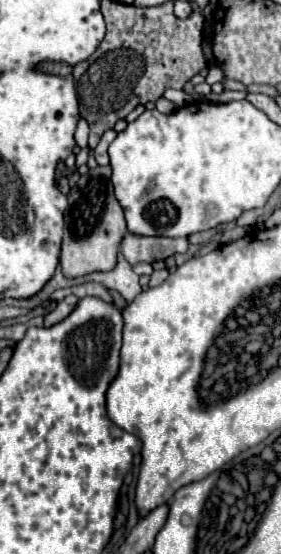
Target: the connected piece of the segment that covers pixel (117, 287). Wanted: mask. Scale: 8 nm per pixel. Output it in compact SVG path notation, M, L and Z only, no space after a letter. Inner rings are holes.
M123 256L117 258L117 268L109 270L109 272L91 272L91 274L83 276L83 280L101 282L101 284L105 284L109 290L119 292L127 302L131 302L131 300L141 292L139 276L131 270L129 262L127 262Z

